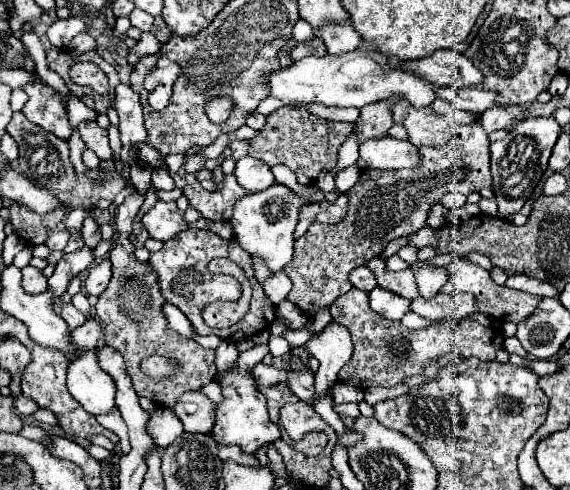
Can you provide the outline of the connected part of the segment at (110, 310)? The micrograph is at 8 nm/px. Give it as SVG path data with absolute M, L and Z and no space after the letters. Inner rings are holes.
M132 191L122 205L116 207L114 223L118 225L120 237L114 243L114 249L110 251L110 263L112 263L112 279L106 291L100 295L96 303L96 315L100 317L104 325L104 339L108 347L114 347L126 363L128 375L132 377L132 385L140 397L148 397L160 407L174 407L178 397L186 391L194 391L206 383L210 383L216 375L214 365L214 351L208 351L194 343L192 339L186 339L178 333L172 333L166 325L166 319L162 315L162 295L158 287L158 277L150 269L148 263L140 263L134 257L134 247L130 243L132 233L132 221L144 203L144 195L140 191ZM148 355L162 355L170 361L176 361L180 365L176 375L152 379L142 373L140 363Z

